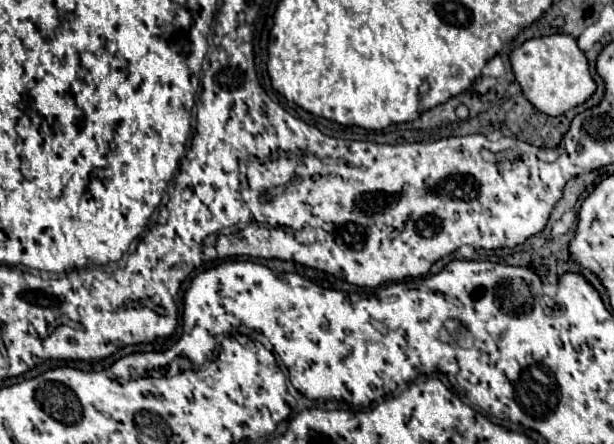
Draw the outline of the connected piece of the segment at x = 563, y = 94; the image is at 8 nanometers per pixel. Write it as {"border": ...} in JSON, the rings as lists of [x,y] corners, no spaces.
{"border":[[[551,34],[541,38],[531,38],[511,52],[511,66],[515,80],[521,84],[525,98],[541,112],[549,116],[559,116],[585,100],[589,100],[597,84],[589,74],[587,56],[579,50],[577,40],[569,34]]]}

